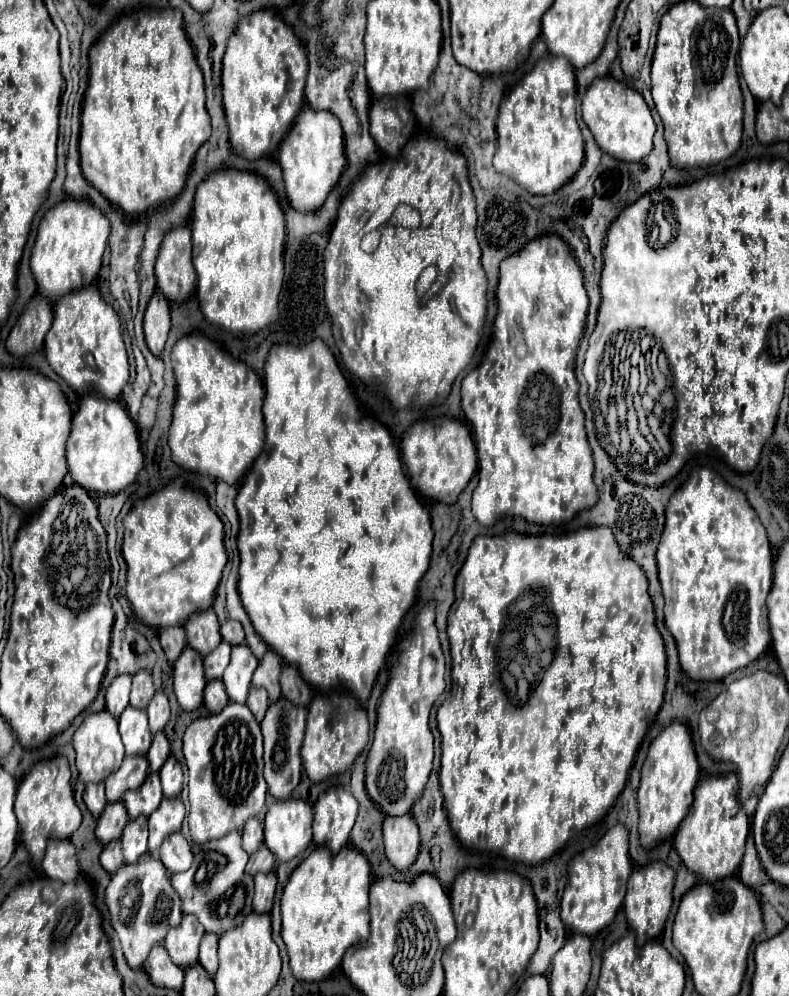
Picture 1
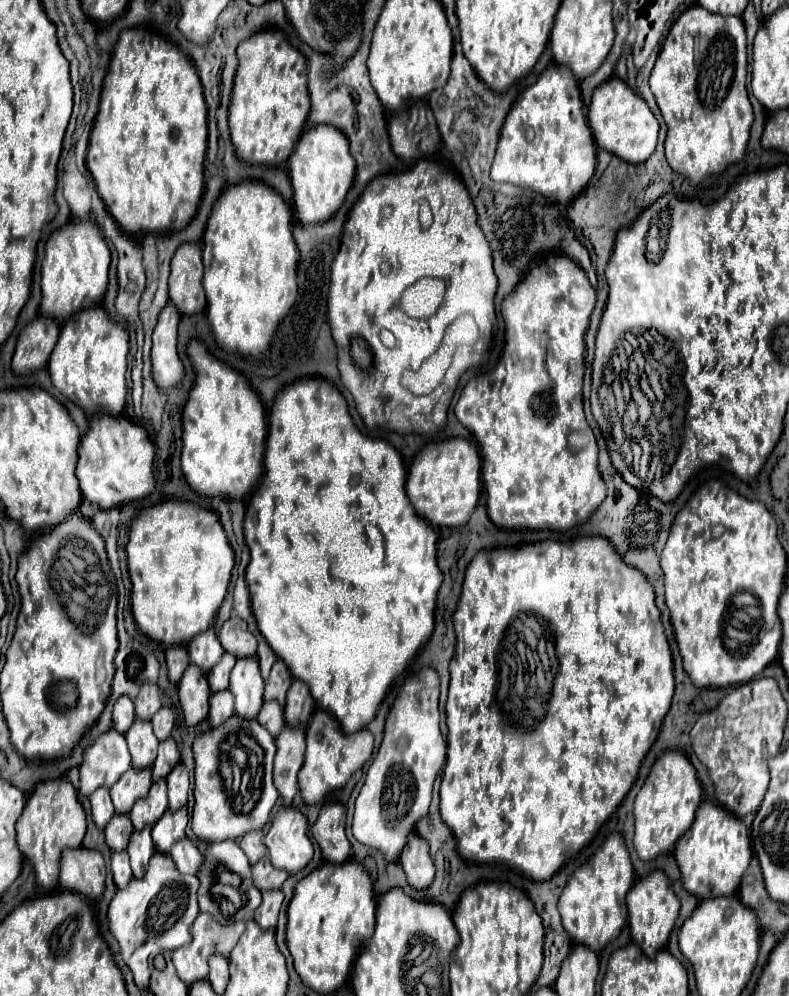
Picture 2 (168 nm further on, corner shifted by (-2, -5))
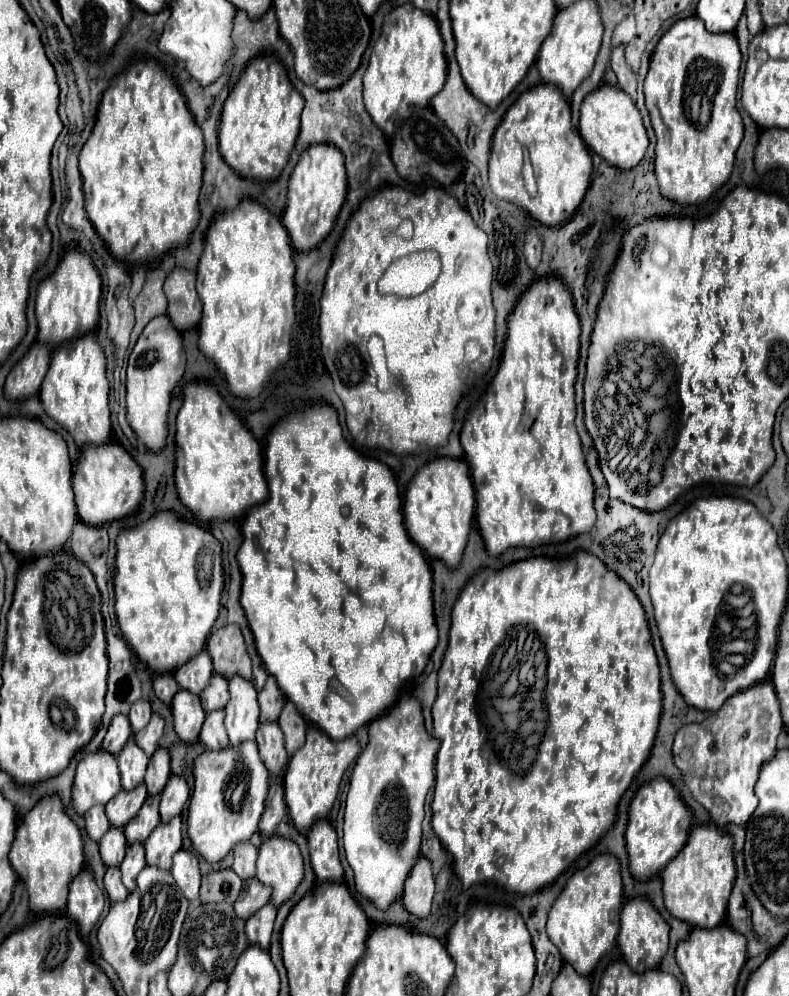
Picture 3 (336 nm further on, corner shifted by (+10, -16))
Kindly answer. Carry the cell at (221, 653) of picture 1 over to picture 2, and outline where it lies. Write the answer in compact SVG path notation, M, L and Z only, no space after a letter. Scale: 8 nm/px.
M224 653L222 659L208 671L208 683L212 693L228 689L228 679L230 679L230 671L234 669L234 663L236 663L236 657L230 653Z

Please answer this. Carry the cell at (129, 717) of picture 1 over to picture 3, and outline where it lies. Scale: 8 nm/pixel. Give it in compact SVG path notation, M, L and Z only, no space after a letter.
M130 740L124 750L118 754L118 768L120 768L120 778L122 778L122 788L124 790L134 790L138 784L144 782L148 766L148 756Z

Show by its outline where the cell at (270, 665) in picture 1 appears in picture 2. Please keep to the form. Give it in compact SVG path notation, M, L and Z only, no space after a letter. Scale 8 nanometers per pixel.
M278 659L270 671L270 677L266 679L266 687L264 687L264 699L270 701L270 699L276 699L280 705L282 701L286 699L286 689L290 687L290 681L292 681L292 675L290 671L286 669L286 665Z

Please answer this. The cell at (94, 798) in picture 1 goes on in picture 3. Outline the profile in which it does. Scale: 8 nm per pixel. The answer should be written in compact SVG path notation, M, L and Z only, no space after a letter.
M96 804L94 808L90 808L90 812L86 812L86 830L90 834L92 840L100 840L108 828L110 828L110 822L106 818L106 812L104 812L104 806L102 804Z

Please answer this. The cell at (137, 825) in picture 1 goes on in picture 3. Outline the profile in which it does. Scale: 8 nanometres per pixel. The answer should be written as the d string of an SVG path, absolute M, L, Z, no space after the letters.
M132 844L126 852L124 862L120 864L120 872L122 872L122 880L126 884L126 888L132 892L136 888L136 876L140 874L140 870L146 868L146 858L144 858L144 846L142 844Z

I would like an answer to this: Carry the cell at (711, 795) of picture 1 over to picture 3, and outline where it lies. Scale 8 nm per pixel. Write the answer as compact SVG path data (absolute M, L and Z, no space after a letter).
M696 826L690 832L686 848L670 860L662 872L666 910L694 928L716 928L724 922L734 878L736 864L732 856L732 836L722 834L716 826Z

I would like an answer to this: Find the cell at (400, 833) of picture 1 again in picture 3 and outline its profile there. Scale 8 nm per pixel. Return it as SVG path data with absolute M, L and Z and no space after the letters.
M420 858L418 864L414 866L414 870L410 872L410 876L406 878L402 904L410 914L414 914L418 918L428 918L432 898L434 898L432 864L428 858Z

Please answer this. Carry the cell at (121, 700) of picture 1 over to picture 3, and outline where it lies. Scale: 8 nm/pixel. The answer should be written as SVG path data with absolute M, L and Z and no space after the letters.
M114 716L112 724L110 724L108 732L106 732L102 748L116 756L124 748L124 744L130 740L130 736L132 736L132 730L130 730L128 718L126 716Z

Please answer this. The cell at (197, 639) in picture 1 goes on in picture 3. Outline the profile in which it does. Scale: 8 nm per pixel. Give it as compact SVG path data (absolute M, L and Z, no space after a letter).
M204 650L200 652L196 658L192 658L190 662L186 662L184 666L180 666L174 672L174 678L178 680L182 690L188 690L192 694L200 694L212 678L212 658L210 654Z

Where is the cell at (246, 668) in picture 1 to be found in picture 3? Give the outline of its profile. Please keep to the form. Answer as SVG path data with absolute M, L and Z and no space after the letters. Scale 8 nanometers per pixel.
M232 676L228 680L230 684L230 702L226 706L226 728L230 736L230 744L234 748L240 748L242 742L254 740L258 730L258 692L252 682L242 680L240 676Z

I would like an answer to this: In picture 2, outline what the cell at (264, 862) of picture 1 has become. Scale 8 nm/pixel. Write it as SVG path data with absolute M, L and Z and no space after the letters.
M262 857L254 867L252 867L252 879L256 889L266 891L266 889L280 889L280 885L286 881L288 873L282 869L276 869L268 857Z

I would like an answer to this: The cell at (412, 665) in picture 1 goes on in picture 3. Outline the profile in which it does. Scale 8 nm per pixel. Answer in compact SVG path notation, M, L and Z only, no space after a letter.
M402 694L394 708L390 708L384 716L376 718L368 728L368 746L358 756L356 766L350 778L350 790L346 798L344 812L344 850L348 864L356 876L356 890L366 896L376 908L388 910L404 890L404 880L420 858L420 842L422 842L422 820L424 820L424 802L428 790L434 786L434 762L436 752L440 748L440 740L432 738L424 728L420 702Z

